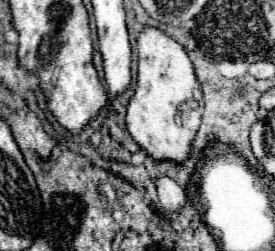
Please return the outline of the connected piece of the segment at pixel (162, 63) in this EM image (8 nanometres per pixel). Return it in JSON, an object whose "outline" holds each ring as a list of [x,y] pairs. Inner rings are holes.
{"outline":[[[144,27],[138,37],[138,83],[126,115],[126,127],[134,143],[154,161],[182,165],[190,157],[194,135],[200,129],[202,107],[202,89],[184,47],[164,31]],[[186,101],[194,101],[194,107],[184,111],[182,119],[178,119],[180,105]]]}

